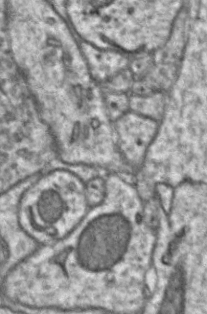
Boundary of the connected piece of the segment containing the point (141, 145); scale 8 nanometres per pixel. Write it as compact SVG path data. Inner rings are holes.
M132 110L114 122L118 149L133 168L138 169L143 164L147 149L158 128L159 122Z

